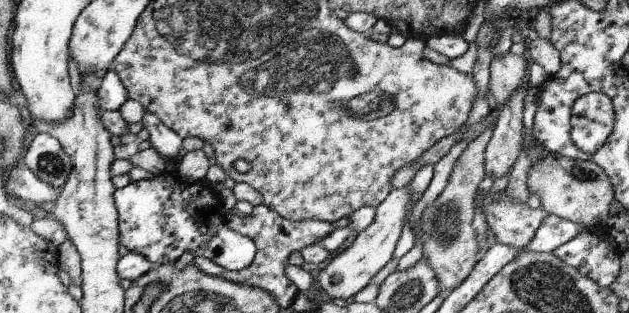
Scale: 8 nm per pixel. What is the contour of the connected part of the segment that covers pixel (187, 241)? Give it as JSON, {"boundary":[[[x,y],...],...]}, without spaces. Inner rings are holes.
{"boundary":[[[144,109],[144,116],[141,119],[143,128],[148,131],[148,141],[150,147],[153,147],[159,157],[165,161],[173,163],[172,171],[151,176],[147,179],[140,179],[129,183],[122,188],[114,188],[113,199],[115,211],[117,214],[118,225],[118,243],[123,245],[129,252],[135,252],[142,255],[148,262],[155,266],[161,264],[174,264],[183,254],[191,254],[193,257],[201,256],[209,259],[215,265],[221,266],[224,270],[233,270],[238,272],[246,268],[253,261],[256,247],[247,236],[243,236],[237,231],[227,227],[224,222],[227,210],[210,187],[210,184],[204,180],[193,180],[185,183],[179,180],[175,175],[178,165],[175,157],[181,151],[181,138],[173,133],[168,127],[165,127],[153,114]]]}

